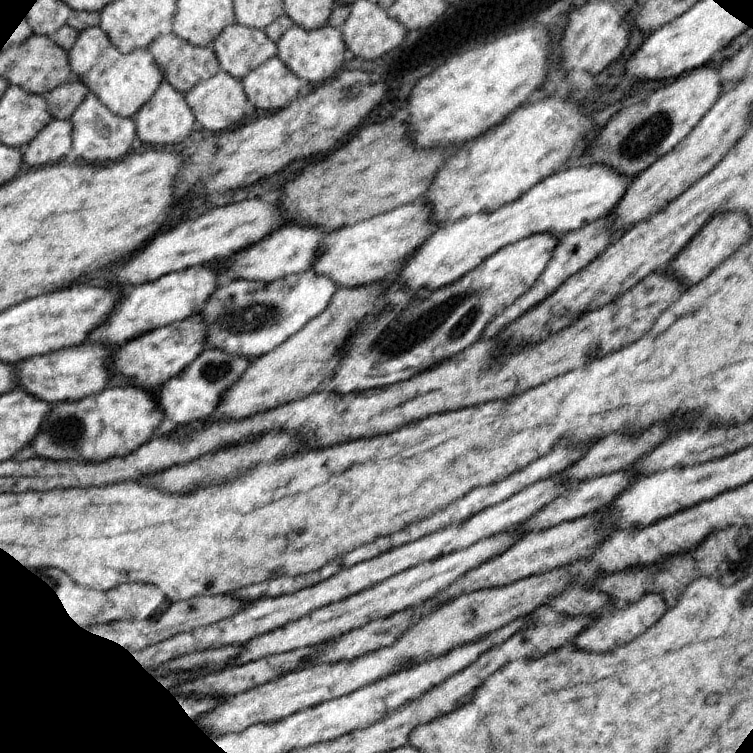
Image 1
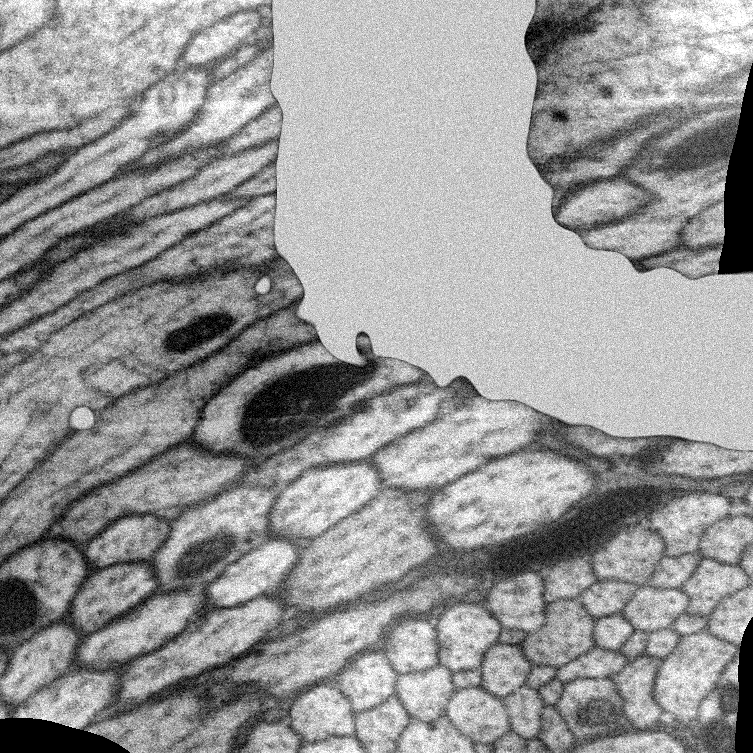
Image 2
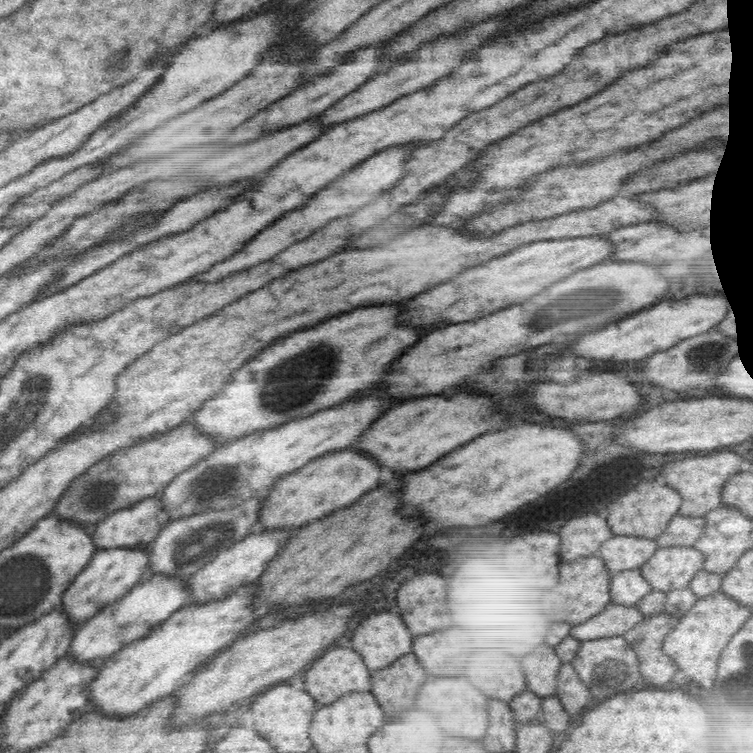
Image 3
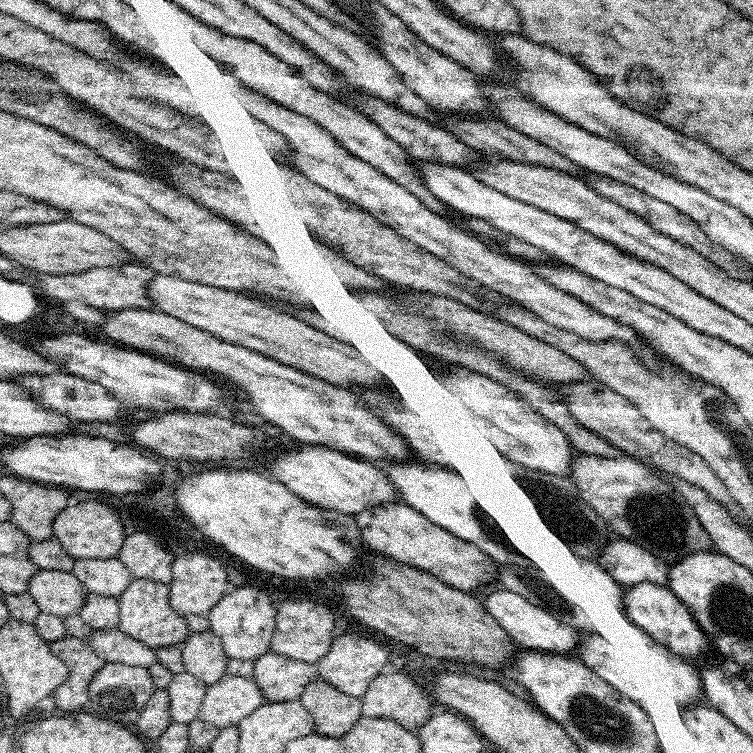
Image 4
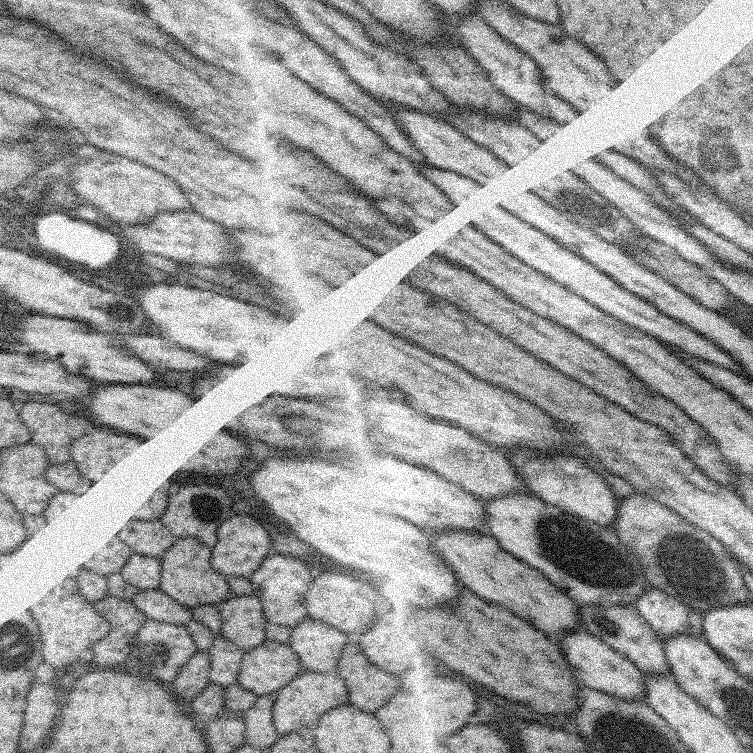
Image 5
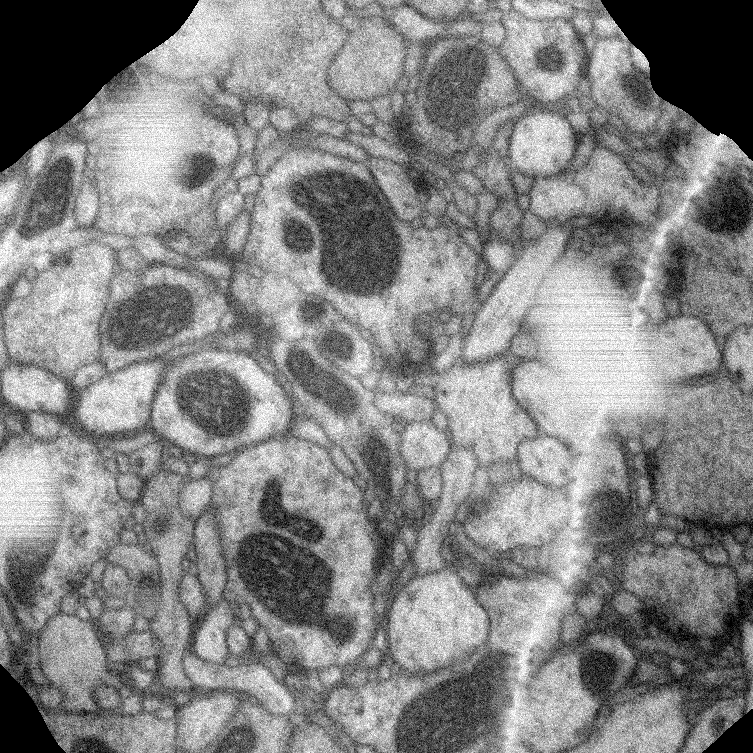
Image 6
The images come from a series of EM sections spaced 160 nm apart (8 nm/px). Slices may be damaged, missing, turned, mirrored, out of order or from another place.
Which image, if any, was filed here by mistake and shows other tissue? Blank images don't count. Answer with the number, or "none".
6

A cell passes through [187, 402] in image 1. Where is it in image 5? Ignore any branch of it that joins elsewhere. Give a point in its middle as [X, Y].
[667, 618]

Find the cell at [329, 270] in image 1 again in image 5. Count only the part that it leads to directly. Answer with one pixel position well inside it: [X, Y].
[493, 575]

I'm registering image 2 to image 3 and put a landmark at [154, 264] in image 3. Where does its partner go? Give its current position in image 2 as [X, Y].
[133, 297]

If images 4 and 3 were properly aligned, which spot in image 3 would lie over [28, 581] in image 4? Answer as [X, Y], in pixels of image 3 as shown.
[694, 554]

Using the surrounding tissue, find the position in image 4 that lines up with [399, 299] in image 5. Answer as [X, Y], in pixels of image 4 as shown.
[360, 286]

